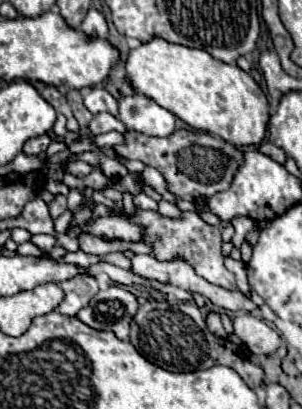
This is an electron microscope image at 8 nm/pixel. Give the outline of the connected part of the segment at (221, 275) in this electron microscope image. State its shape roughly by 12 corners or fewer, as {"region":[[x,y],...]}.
{"region":[[136,209],[158,261],[182,261],[206,281],[238,289],[224,267],[220,229],[194,211],[178,219]]}

